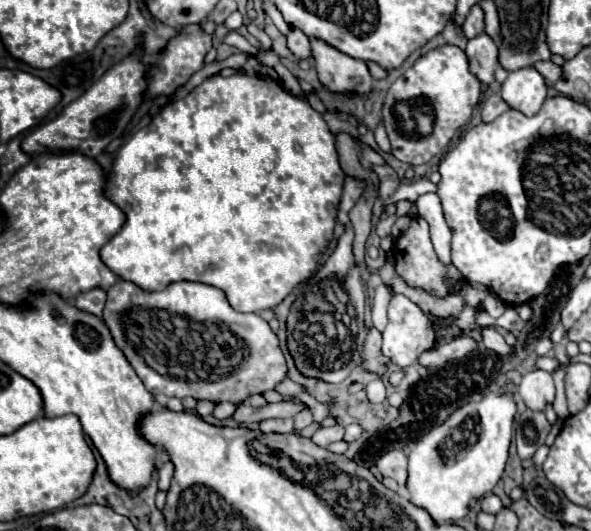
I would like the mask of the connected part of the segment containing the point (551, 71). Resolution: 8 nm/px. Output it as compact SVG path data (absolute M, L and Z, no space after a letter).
M548 60L548 62L536 62L534 68L546 78L546 84L548 84L548 86L554 86L556 80L560 78L560 74L562 74L562 68L560 68L558 64L550 62L550 60Z

